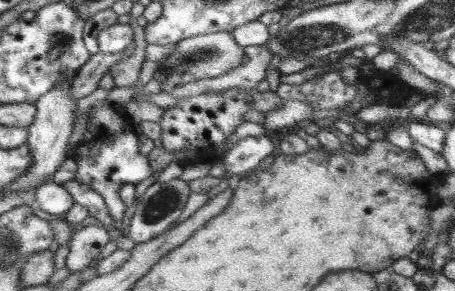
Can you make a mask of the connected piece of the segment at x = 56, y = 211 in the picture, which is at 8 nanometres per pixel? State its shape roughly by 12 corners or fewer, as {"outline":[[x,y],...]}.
{"outline":[[56,182],[34,192],[34,206],[62,217],[74,204],[72,194]]}

